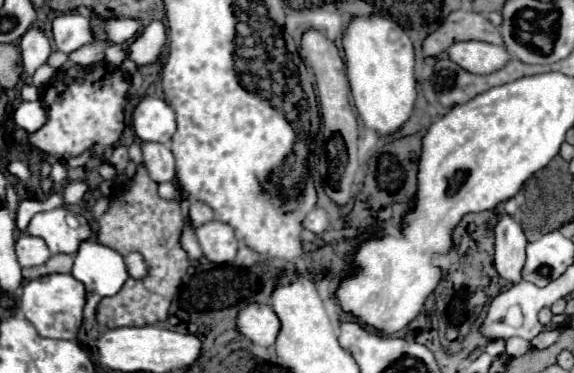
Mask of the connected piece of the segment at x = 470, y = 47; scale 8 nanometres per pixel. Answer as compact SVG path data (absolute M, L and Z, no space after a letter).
M482 41L454 43L452 47L448 47L448 57L462 69L476 75L488 75L492 71L498 71L510 59L508 51L504 51L502 45Z

